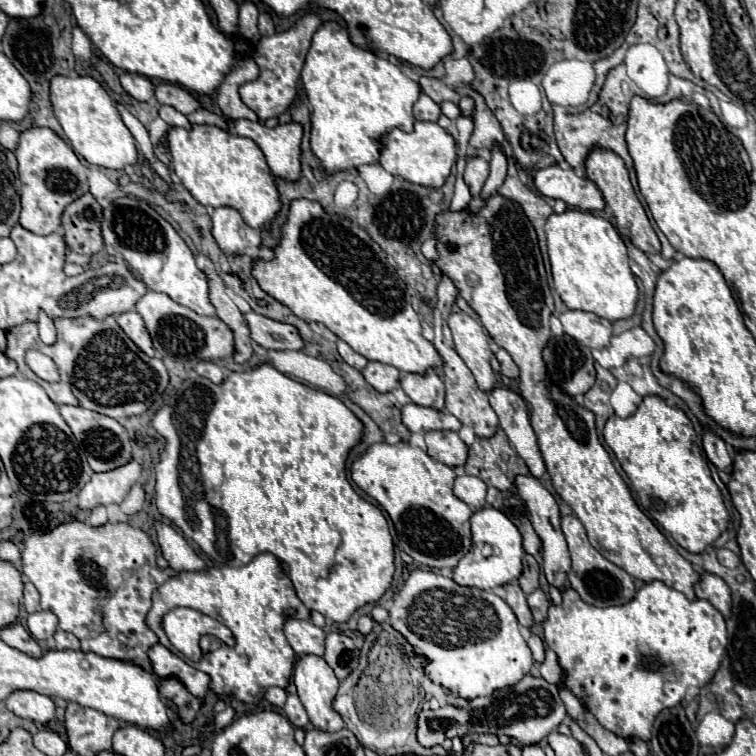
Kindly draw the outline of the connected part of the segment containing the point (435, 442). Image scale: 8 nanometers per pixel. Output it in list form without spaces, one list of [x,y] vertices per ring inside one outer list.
[[[426,432],[426,452],[450,468],[464,466],[468,458],[468,448],[456,432]]]

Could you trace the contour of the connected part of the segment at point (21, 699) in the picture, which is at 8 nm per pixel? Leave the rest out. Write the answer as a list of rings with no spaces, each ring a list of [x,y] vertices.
[[[30,690],[12,692],[4,700],[4,704],[16,716],[28,718],[28,720],[32,720],[36,724],[46,724],[56,714],[56,706],[54,706],[54,702],[48,696],[38,694],[38,692],[30,692]]]

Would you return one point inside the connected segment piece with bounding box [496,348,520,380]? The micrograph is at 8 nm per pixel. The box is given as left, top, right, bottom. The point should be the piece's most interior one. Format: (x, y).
(507, 367)

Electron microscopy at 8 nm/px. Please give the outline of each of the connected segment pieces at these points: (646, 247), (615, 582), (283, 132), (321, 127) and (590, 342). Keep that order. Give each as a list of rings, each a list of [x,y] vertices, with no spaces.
[[[594,148],[586,160],[586,176],[602,192],[606,206],[610,206],[610,210],[614,214],[618,232],[624,234],[626,238],[630,238],[630,242],[636,248],[640,248],[644,254],[660,254],[660,240],[658,240],[654,228],[650,226],[650,220],[644,212],[644,206],[640,204],[640,200],[634,194],[634,188],[632,188],[632,182],[630,182],[630,176],[628,176],[628,170],[626,170],[622,158],[618,154],[614,154],[612,150]]]
[[[564,516],[562,518],[562,532],[566,536],[568,550],[572,556],[572,572],[586,586],[586,588],[574,588],[584,602],[588,602],[592,606],[622,606],[624,602],[630,602],[634,598],[634,592],[636,592],[634,578],[628,572],[624,572],[622,568],[618,568],[616,564],[608,562],[596,548],[590,546],[586,530],[576,516]]]
[[[236,120],[234,130],[242,138],[250,138],[264,152],[270,172],[284,180],[300,178],[300,140],[302,126],[296,122],[282,124],[276,128],[266,128],[260,122]]]
[[[326,22],[316,30],[302,68],[302,82],[307,99],[312,104],[310,148],[320,160],[320,166],[326,174],[356,170],[362,164],[376,164],[382,150],[380,138],[384,134],[388,134],[392,128],[400,128],[404,132],[414,130],[416,120],[412,116],[412,106],[420,96],[420,86],[404,76],[396,64],[378,58],[372,52],[356,48],[348,38],[346,28],[338,22]]]
[[[566,310],[558,316],[558,320],[564,326],[564,332],[572,336],[576,342],[588,346],[588,348],[606,348],[612,340],[612,322],[590,314],[590,312],[578,312],[578,310]]]

